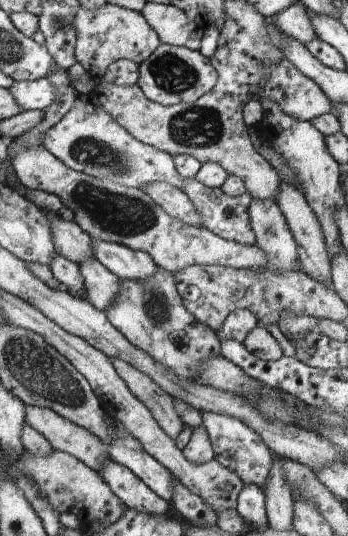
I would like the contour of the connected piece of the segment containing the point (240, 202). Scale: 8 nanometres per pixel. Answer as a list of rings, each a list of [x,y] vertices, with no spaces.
[[[182,177],[179,189],[189,199],[193,205],[194,212],[198,219],[201,219],[203,226],[212,233],[220,237],[245,245],[255,245],[255,232],[251,228],[250,209],[254,197],[248,192],[244,195],[234,197],[228,194],[224,189],[217,187],[211,188],[204,185],[202,181],[195,177]]]

